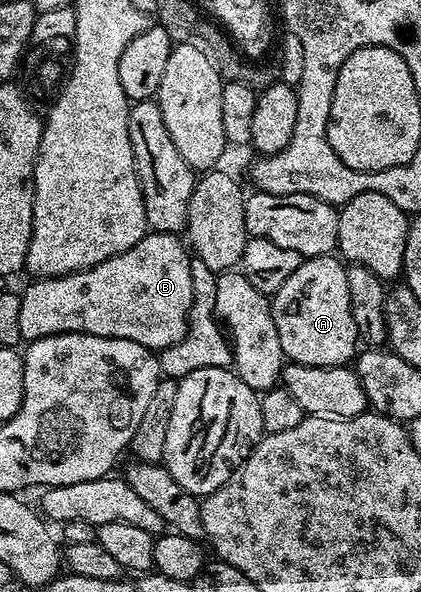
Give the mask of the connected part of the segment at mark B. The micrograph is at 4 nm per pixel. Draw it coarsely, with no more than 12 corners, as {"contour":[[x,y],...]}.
{"contour":[[178,235],[32,279],[23,340],[80,332],[152,350],[185,338]]}

